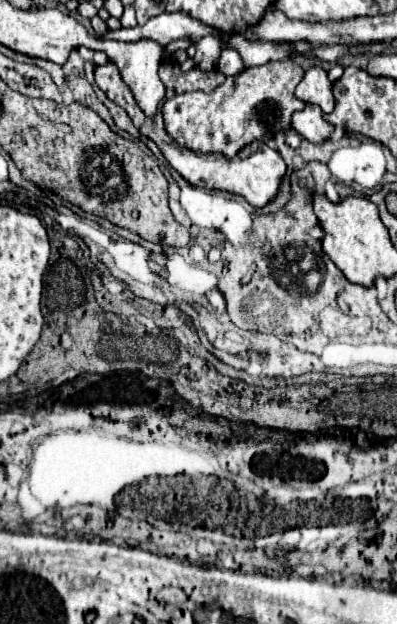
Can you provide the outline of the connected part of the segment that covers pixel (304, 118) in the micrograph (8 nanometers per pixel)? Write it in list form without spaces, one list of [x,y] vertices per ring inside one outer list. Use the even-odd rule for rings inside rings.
[[[308,103],[302,111],[296,111],[292,117],[292,129],[296,129],[310,143],[324,143],[334,131],[334,127],[324,121],[320,107],[312,103]]]

